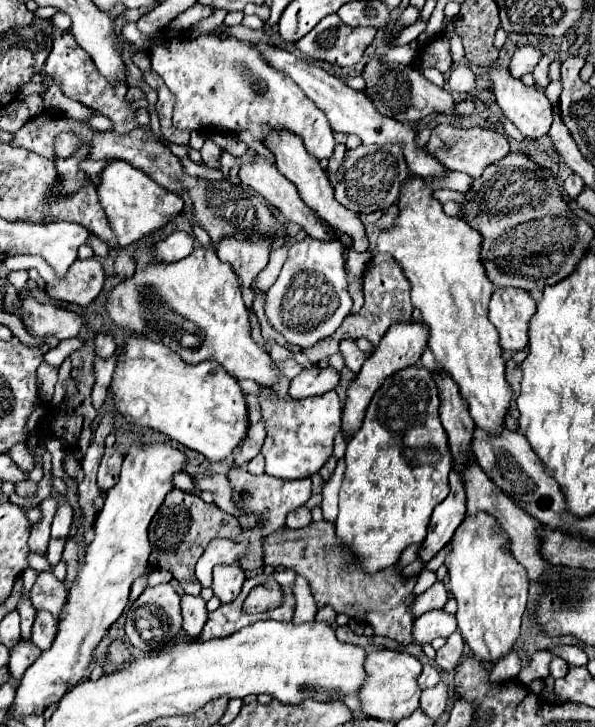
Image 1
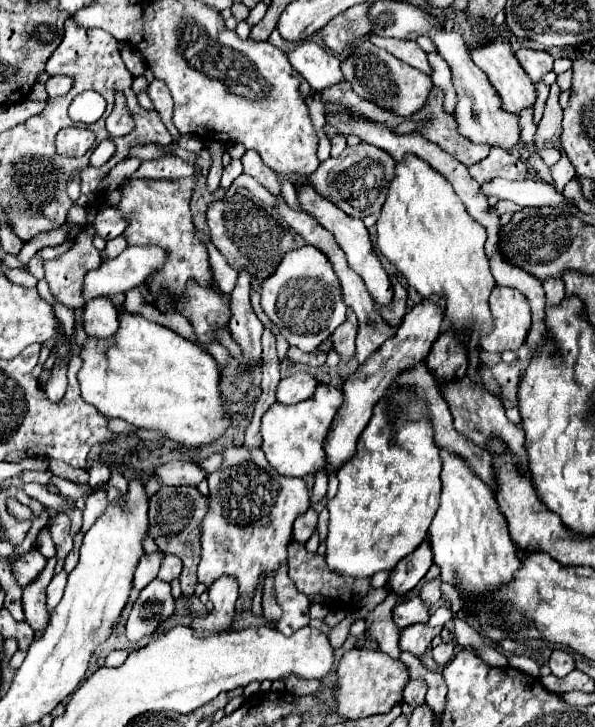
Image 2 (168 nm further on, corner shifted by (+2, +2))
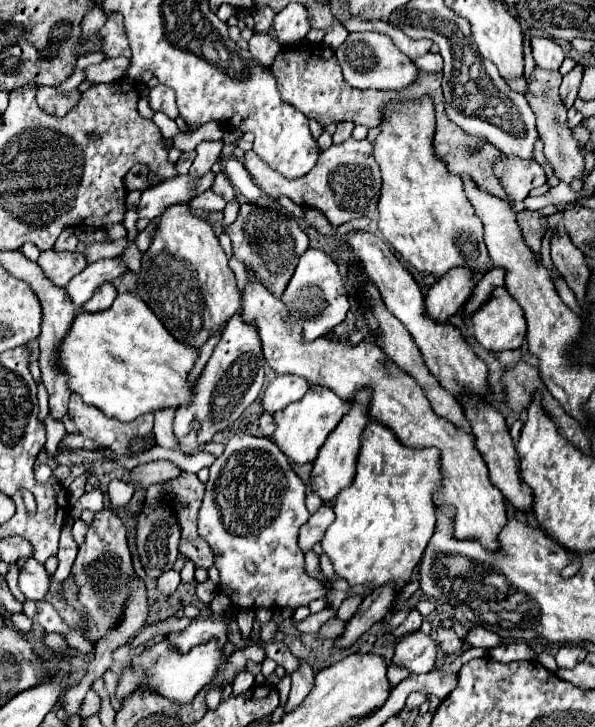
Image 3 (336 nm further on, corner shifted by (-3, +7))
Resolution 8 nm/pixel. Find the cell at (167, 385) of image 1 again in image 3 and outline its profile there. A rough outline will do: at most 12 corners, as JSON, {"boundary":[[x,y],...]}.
{"boundary":[[136,294],[78,312],[56,366],[122,422],[190,400],[198,350]]}

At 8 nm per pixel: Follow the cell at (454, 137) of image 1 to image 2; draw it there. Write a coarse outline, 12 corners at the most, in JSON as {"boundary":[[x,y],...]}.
{"boundary":[[493,147],[471,165],[477,183],[493,177],[523,181],[527,165],[513,153]]}

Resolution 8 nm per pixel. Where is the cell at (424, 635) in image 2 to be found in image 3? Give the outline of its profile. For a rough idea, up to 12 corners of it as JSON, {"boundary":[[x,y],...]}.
{"boundary":[[420,630],[396,644],[392,664],[412,674],[434,670],[436,644]]}

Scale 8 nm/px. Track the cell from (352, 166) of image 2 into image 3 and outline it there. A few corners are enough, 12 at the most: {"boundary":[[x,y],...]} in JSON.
{"boundary":[[368,140],[322,150],[314,170],[286,180],[246,152],[270,198],[318,208],[332,226],[372,216],[380,172]]}

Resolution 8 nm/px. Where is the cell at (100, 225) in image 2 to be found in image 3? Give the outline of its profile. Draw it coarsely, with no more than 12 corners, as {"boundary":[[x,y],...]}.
{"boundary":[[212,170],[144,190],[138,216],[152,220],[212,188]]}

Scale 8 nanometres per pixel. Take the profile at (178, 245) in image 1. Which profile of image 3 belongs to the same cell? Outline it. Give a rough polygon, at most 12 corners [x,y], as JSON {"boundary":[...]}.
{"boundary":[[118,258],[88,264],[66,284],[76,308],[84,306],[98,284],[126,274]]}

